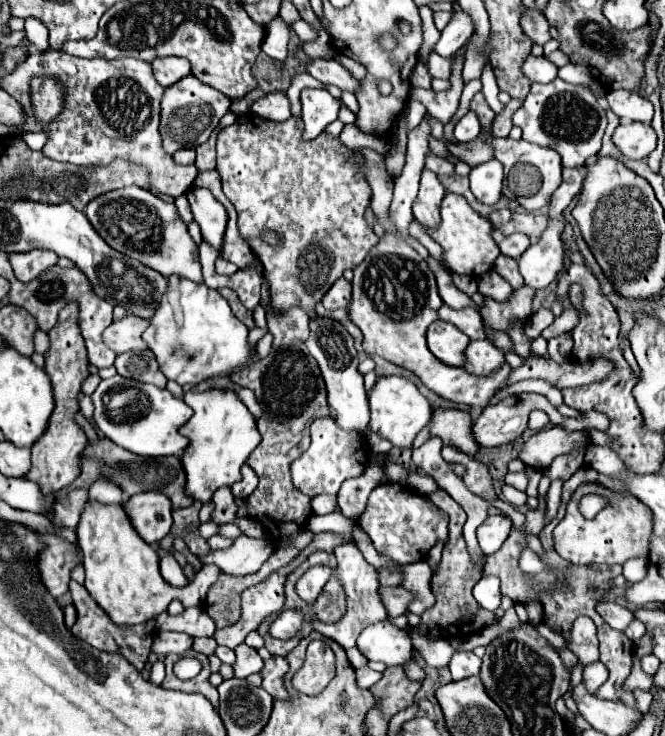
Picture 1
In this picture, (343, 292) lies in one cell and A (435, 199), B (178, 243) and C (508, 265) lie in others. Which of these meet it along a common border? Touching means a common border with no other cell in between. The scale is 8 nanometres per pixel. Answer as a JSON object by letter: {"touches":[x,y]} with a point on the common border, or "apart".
{"A":"apart","B":"apart","C":"apart"}

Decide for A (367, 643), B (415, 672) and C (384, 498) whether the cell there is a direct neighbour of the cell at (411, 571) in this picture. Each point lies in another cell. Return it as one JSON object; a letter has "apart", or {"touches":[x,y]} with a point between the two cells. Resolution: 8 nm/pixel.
{"A":"apart","B":"apart","C":{"touches":[405,565]}}

